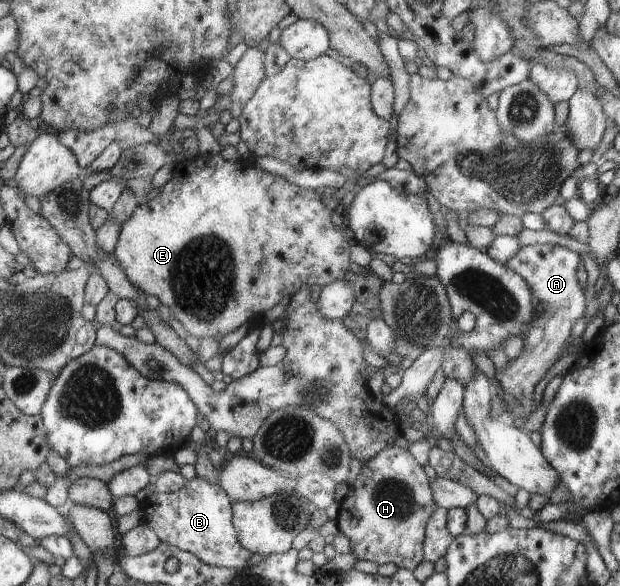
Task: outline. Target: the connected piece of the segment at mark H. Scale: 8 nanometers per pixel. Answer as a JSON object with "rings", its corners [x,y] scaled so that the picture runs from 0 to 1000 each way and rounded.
{"rings":[[[634,761],[585,792],[582,804],[563,826],[560,843],[547,860],[544,903],[565,923],[566,942],[576,954],[603,957],[610,962],[634,961],[640,968],[666,973],[685,952],[687,896],[705,870],[700,834],[692,834],[692,817],[682,797],[669,787],[660,768]]]}

